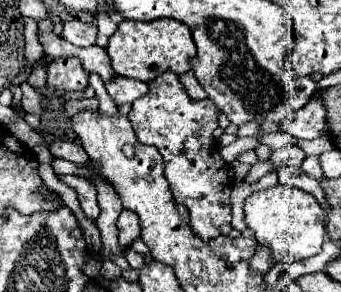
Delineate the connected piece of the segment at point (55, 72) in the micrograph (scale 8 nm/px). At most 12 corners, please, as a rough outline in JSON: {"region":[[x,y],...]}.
{"region":[[76,58],[48,64],[48,88],[84,92],[88,72]]}

